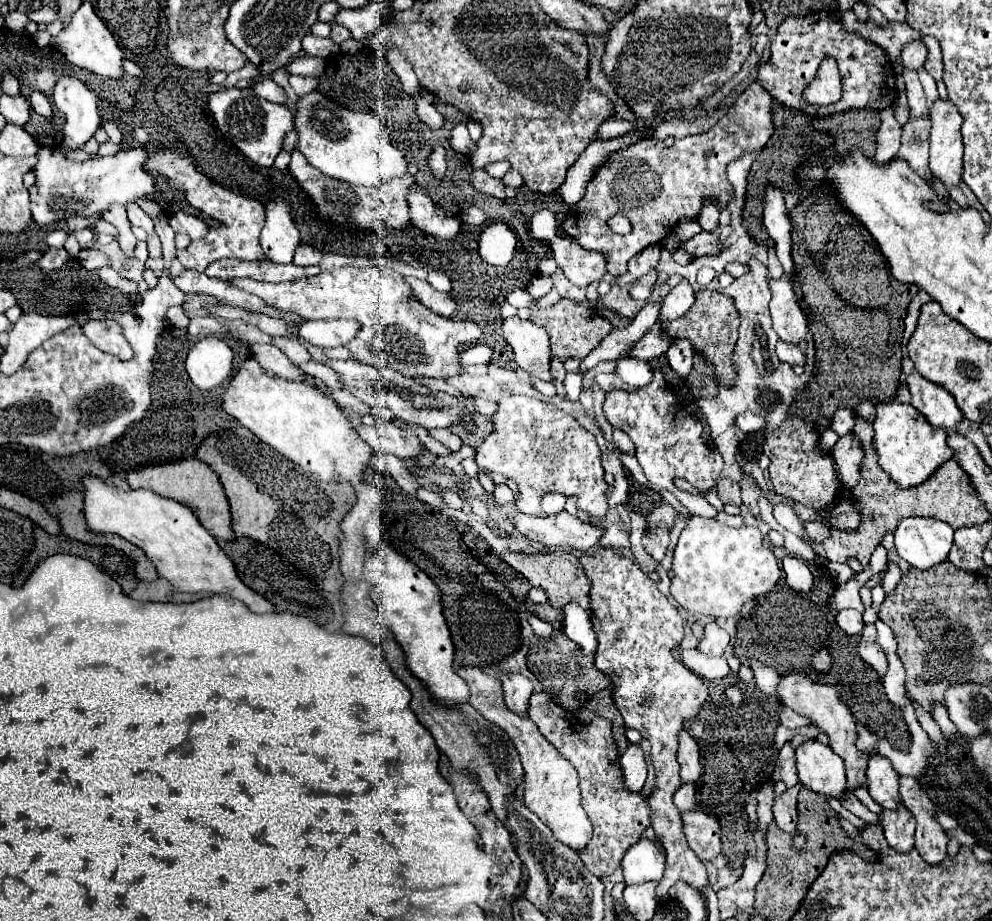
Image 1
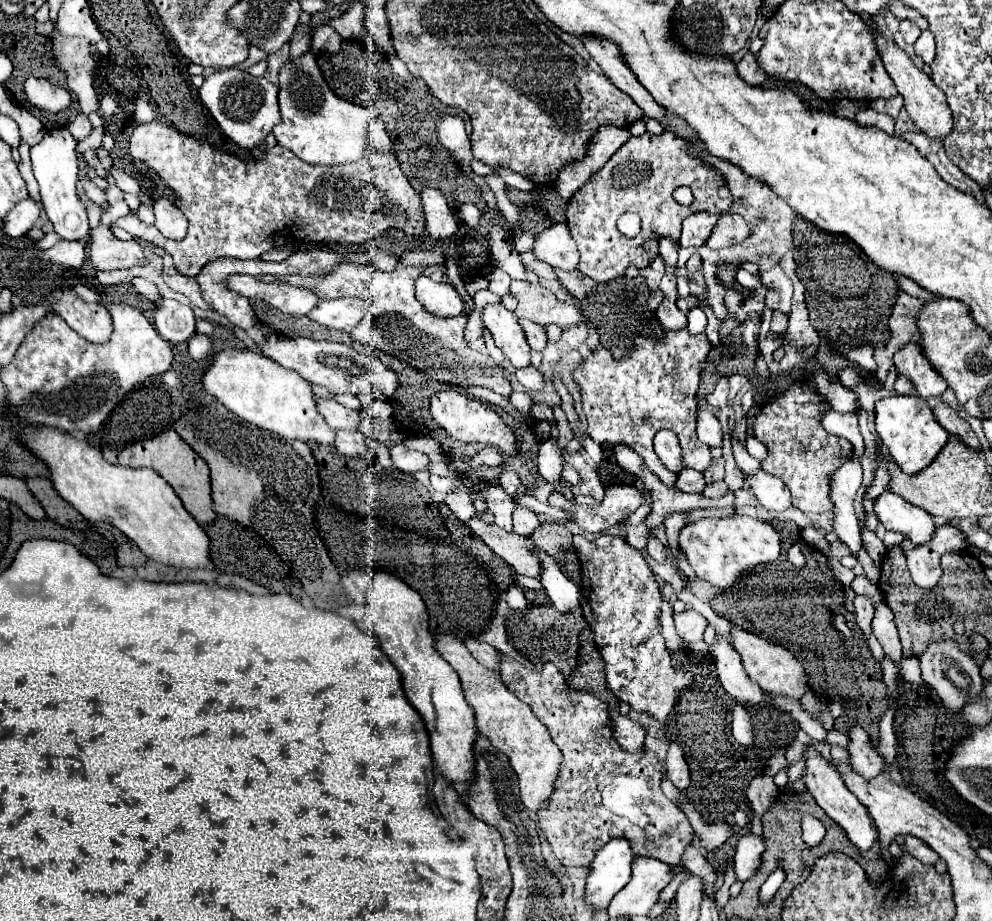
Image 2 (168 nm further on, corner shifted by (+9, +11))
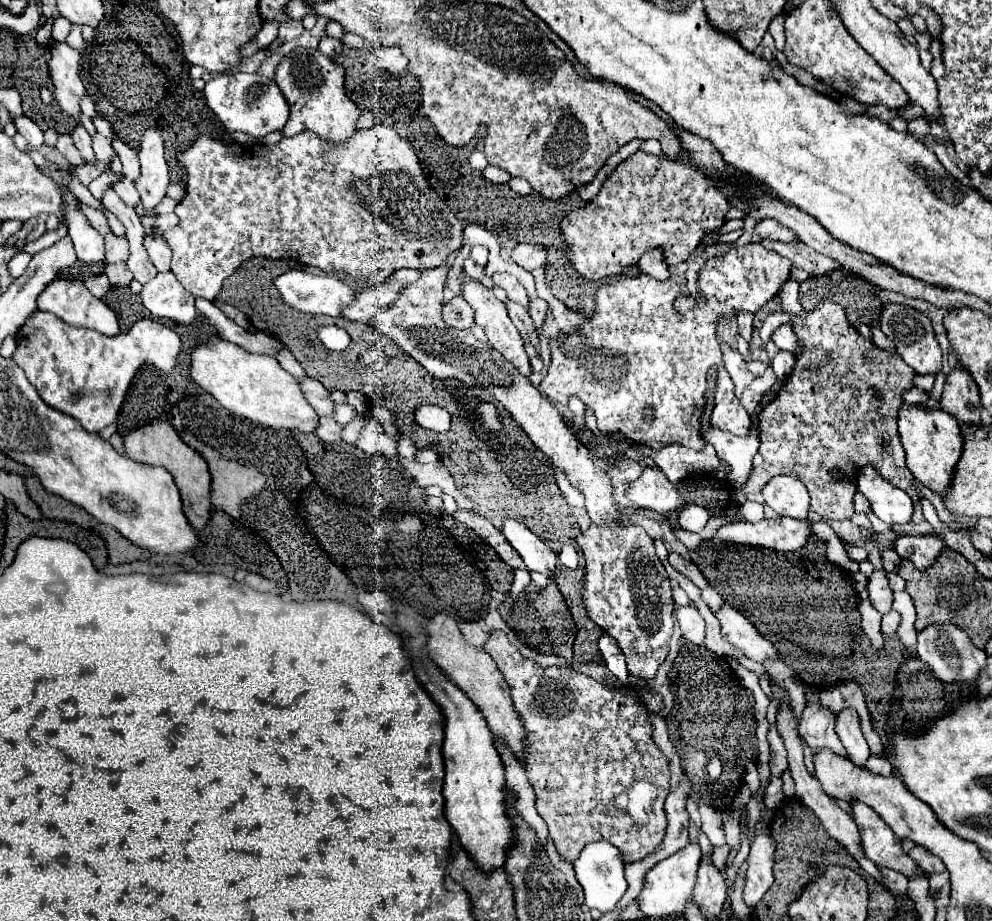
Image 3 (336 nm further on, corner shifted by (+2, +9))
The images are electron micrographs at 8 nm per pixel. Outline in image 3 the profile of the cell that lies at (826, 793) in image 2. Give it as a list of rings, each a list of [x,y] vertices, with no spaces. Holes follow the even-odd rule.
[[[849,802],[849,806],[851,818],[859,826],[863,854],[877,866],[887,866],[905,876],[913,876],[919,868],[903,852],[901,842],[893,836],[891,828],[879,818],[879,814],[869,806],[863,806],[863,802]]]

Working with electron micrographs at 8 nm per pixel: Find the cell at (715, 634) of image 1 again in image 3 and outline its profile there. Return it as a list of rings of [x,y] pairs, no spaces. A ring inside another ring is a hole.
[[[693,606],[677,608],[677,622],[681,626],[683,638],[701,646],[705,642],[705,620]]]

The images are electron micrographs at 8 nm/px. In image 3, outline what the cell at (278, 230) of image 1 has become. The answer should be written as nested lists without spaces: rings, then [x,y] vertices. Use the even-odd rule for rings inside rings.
[[[219,74],[205,84],[205,98],[207,106],[221,120],[227,132],[243,132],[247,136],[259,138],[267,136],[269,132],[281,130],[289,118],[289,106],[283,92],[275,84],[275,80],[269,80],[261,74]]]

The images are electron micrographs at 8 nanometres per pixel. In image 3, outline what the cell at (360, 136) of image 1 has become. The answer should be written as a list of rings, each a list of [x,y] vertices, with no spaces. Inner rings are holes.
[[[297,48],[289,56],[285,56],[275,72],[275,82],[279,84],[291,108],[291,116],[285,128],[281,130],[283,136],[293,136],[303,130],[311,130],[319,134],[323,142],[331,144],[347,142],[351,134],[357,132],[357,118],[361,116],[361,110],[345,96],[343,76],[345,76],[343,66],[335,64],[319,50]]]

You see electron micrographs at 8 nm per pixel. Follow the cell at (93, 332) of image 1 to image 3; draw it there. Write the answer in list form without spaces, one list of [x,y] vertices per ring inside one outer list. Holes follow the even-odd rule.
[[[55,280],[55,282],[51,282],[47,286],[47,290],[43,290],[43,294],[39,296],[37,304],[39,304],[39,310],[51,312],[51,314],[59,316],[63,322],[71,324],[71,326],[91,328],[91,330],[95,330],[99,334],[105,334],[105,336],[117,336],[121,332],[115,312],[105,302],[95,298],[85,288],[85,284],[81,280]]]

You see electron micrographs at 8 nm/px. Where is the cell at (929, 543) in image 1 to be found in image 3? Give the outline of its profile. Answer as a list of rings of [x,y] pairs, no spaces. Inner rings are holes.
[[[871,464],[863,466],[857,472],[857,490],[865,494],[865,498],[871,502],[871,510],[885,524],[893,526],[911,522],[915,512],[911,496],[905,490],[883,480],[881,474]]]

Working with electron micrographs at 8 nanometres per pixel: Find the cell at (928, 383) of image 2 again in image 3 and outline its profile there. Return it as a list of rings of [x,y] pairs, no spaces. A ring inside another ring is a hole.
[[[885,304],[883,306],[883,314],[881,314],[881,330],[885,332],[885,336],[889,340],[895,342],[897,346],[897,354],[901,354],[901,358],[917,372],[917,374],[933,374],[937,376],[941,372],[941,362],[943,362],[943,354],[941,354],[941,348],[935,340],[935,334],[933,334],[933,328],[931,328],[931,320],[909,308],[909,306],[903,306],[903,304]]]

